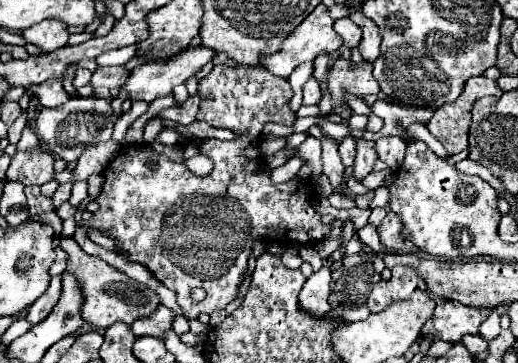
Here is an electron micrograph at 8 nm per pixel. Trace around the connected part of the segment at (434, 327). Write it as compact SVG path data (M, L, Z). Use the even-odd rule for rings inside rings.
M434 297L435 311L423 325L423 335L437 341L461 341L467 333L479 333L479 325L489 317L489 309L473 309L457 301Z

